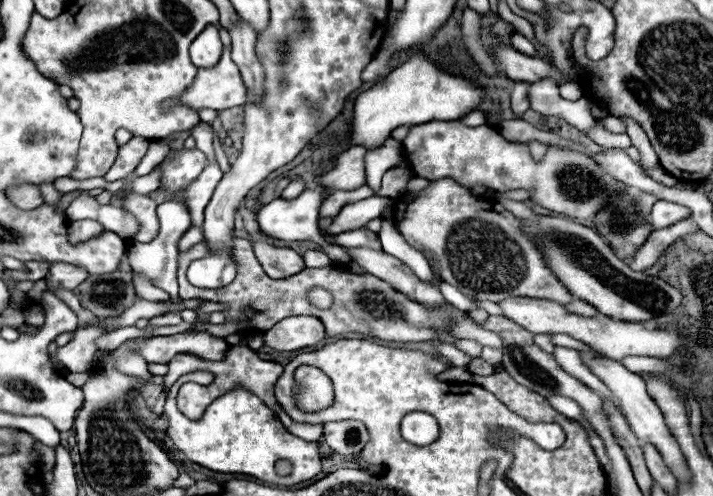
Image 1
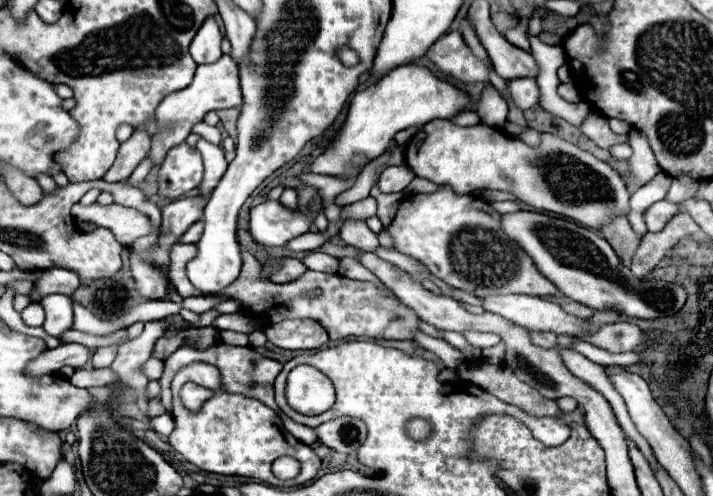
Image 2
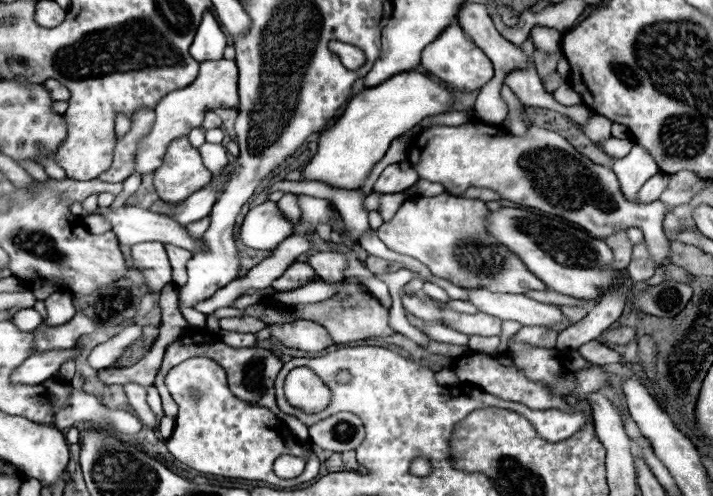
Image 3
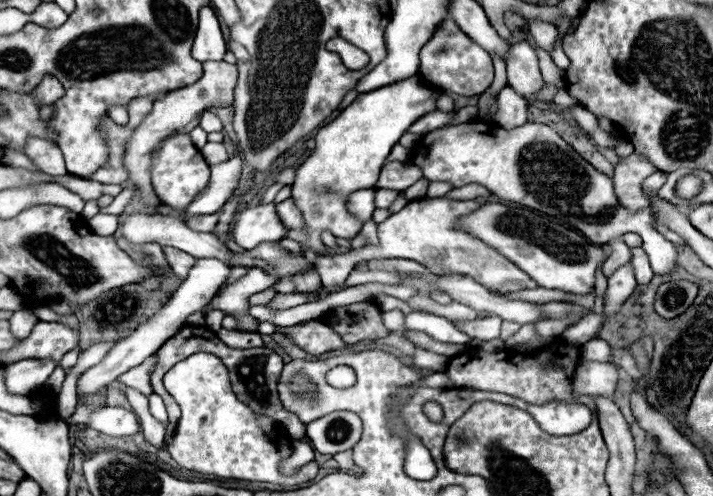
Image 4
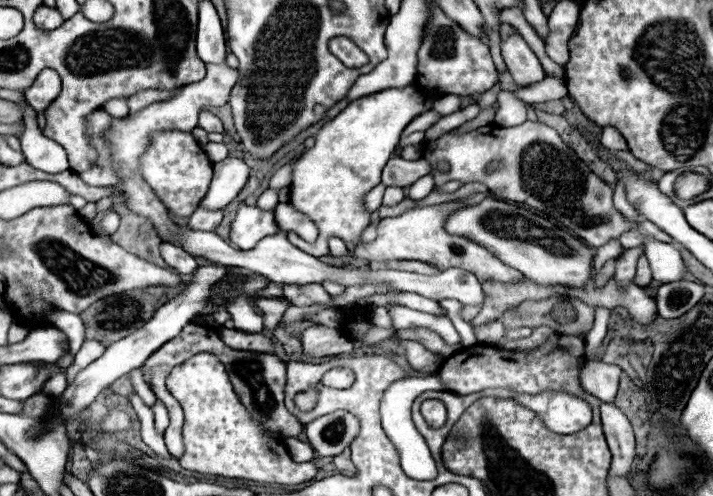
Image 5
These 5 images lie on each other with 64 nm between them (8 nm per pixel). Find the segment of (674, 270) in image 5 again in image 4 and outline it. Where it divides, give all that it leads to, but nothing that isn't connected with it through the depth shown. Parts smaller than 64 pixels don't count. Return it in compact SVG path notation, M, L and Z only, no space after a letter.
M468 122L438 128L412 148L412 162L422 166L424 178L430 182L450 182L456 188L472 182L482 184L502 200L520 202L572 224L592 244L602 246L626 232L636 232L646 244L654 274L672 274L678 264L676 246L652 228L652 210L622 210L614 198L612 178L594 170L546 124L526 122L524 126L504 130L490 122Z

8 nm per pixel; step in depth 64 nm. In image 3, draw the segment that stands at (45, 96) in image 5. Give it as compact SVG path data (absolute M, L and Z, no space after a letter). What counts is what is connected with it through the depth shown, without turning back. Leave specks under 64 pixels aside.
M46 80L44 82L44 88L50 92L50 98L56 102L56 100L68 100L70 98L70 92L66 90L66 86L62 86L58 80Z

